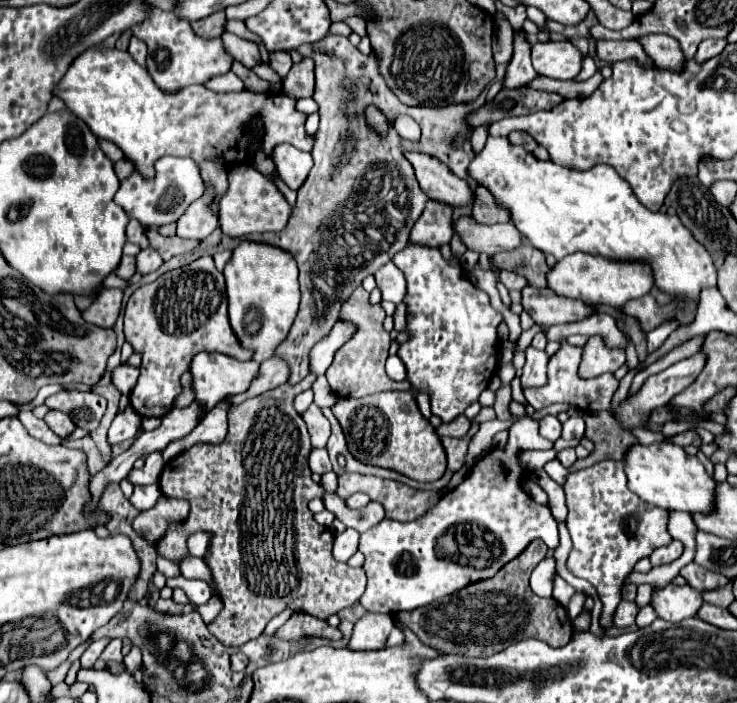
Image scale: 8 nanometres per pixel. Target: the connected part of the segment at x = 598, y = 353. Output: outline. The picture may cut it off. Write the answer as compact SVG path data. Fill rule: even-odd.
M592 335L584 345L584 355L580 363L580 377L598 377L602 373L614 373L626 361L622 347L608 347L604 337Z

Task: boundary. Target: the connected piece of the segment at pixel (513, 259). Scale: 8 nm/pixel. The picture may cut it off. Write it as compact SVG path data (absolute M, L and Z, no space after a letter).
M522 245L506 253L496 253L492 255L492 263L498 269L516 271L518 275L524 275L524 279L528 279L528 285L532 287L546 287L544 275L548 271L548 265L544 261L544 253L532 245Z

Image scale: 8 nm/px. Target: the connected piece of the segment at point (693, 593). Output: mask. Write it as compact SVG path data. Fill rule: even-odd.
M668 585L662 589L652 589L652 601L656 615L660 619L680 623L682 619L694 617L702 605L702 595L688 585Z

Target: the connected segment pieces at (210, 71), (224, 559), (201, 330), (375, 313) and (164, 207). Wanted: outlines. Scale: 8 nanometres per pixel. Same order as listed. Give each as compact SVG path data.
M154 9L152 15L144 23L132 27L132 33L148 45L146 69L162 91L180 91L188 85L206 83L208 79L216 75L228 73L234 63L232 55L224 51L220 37L216 39L196 37L190 23L162 9Z
M284 383L260 397L230 407L228 435L220 445L198 443L168 461L160 475L160 491L166 497L186 499L190 503L190 513L184 521L168 525L166 533L156 541L156 551L164 559L180 563L188 555L186 539L192 533L212 533L210 551L204 559L212 569L224 611L208 625L208 629L228 647L240 647L246 641L256 639L266 623L288 607L326 621L330 615L356 603L366 589L364 569L354 569L332 557L334 533L318 525L308 511L308 503L314 497L324 497L324 489L312 479L308 465L310 435L304 419L294 409L296 395L296 385Z
M200 257L192 261L186 267L172 269L164 275L160 275L156 281L138 287L126 305L124 315L124 333L126 339L132 343L134 351L142 353L142 365L140 365L140 377L130 393L130 405L134 411L142 417L162 417L172 409L172 401L182 393L180 375L188 371L190 359L200 351L216 351L230 355L240 361L252 359L252 351L246 351L246 347L240 347L240 341L236 339L230 321L228 321L228 303L226 303L226 285L220 271L216 271L212 257Z
M362 285L356 287L356 291L352 291L352 295L342 303L338 321L354 323L356 331L350 337L350 341L346 341L338 349L338 353L334 357L334 363L326 371L328 385L332 387L332 391L338 397L360 399L360 397L366 397L366 395L372 395L372 393L378 393L378 391L394 391L394 389L396 391L406 391L406 389L412 389L408 379L392 381L384 371L384 363L388 359L388 347L390 347L390 333L384 331L384 327L382 327L384 317L386 317L386 313L384 313L382 305L380 303L372 305L370 303L370 293Z
M162 157L156 163L156 177L144 179L138 173L122 181L114 201L126 211L128 217L138 219L144 227L160 227L166 223L174 223L188 209L188 205L204 195L204 183L200 171L192 159L180 157Z

